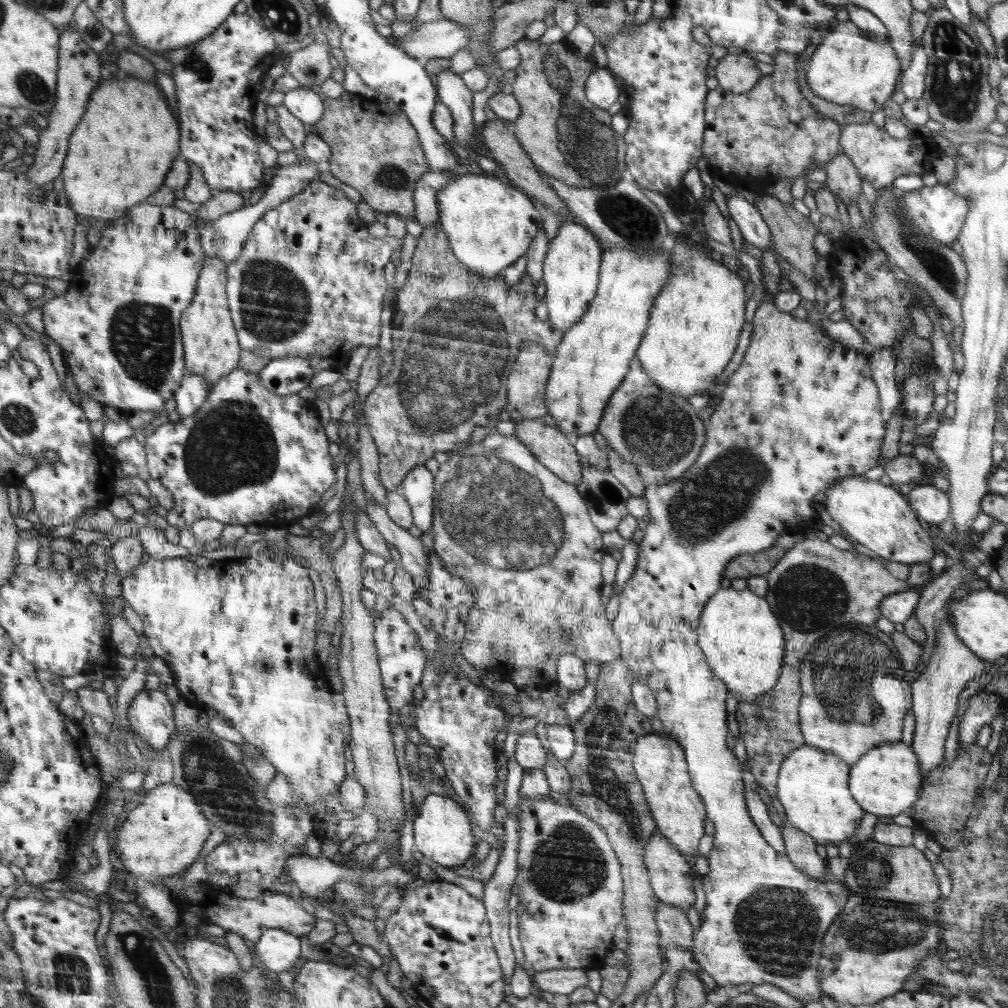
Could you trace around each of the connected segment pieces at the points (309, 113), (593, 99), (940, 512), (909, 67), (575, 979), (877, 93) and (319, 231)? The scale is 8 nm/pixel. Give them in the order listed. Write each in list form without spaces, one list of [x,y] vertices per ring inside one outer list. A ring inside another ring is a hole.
[[[300,86],[284,95],[283,106],[303,123],[316,125],[324,117],[324,99],[309,87]]]
[[[596,68],[589,75],[585,85],[585,98],[593,104],[594,107],[608,110],[617,102],[619,97],[619,88],[616,85],[615,78],[607,68]]]
[[[918,483],[909,492],[907,501],[917,516],[934,528],[951,516],[948,495],[930,484]]]
[[[919,43],[905,65],[900,90],[908,100],[920,100],[925,90],[925,77],[928,71],[928,55]]]
[[[558,969],[536,973],[533,982],[542,991],[569,995],[587,985],[588,977],[584,969]]]
[[[836,21],[828,30],[822,43],[816,46],[809,64],[806,66],[806,80],[812,92],[828,102],[837,105],[850,105],[871,114],[886,109],[887,101],[895,90],[898,81],[901,61],[890,43],[881,43],[870,40],[852,21]]]
[[[314,179],[304,187],[302,192],[290,196],[290,199],[282,202],[273,210],[266,212],[262,218],[255,222],[248,238],[244,241],[242,250],[238,253],[237,259],[228,266],[228,299],[229,310],[232,312],[233,323],[238,331],[238,338],[241,339],[241,351],[247,351],[260,356],[269,356],[272,359],[298,357],[308,359],[313,370],[334,370],[344,371],[350,358],[350,350],[360,346],[369,348],[379,344],[380,340],[380,316],[384,308],[384,294],[386,294],[386,280],[384,280],[384,266],[390,262],[390,256],[401,250],[403,239],[386,235],[382,238],[372,238],[368,234],[368,223],[366,228],[363,220],[356,214],[356,204],[350,202],[344,192],[332,188],[332,186]]]

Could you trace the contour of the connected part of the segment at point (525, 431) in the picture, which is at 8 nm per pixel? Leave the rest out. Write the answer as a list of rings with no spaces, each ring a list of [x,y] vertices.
[[[526,419],[515,423],[515,437],[521,439],[558,478],[574,484],[581,481],[580,460],[574,452],[575,446],[566,442],[566,434],[558,432],[554,426],[544,424],[541,419]]]

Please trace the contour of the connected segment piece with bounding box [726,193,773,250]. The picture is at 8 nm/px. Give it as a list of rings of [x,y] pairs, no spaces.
[[[736,193],[731,198],[727,198],[726,206],[746,241],[762,250],[767,246],[772,247],[772,231],[768,223],[756,212],[752,204],[744,200],[742,194]]]

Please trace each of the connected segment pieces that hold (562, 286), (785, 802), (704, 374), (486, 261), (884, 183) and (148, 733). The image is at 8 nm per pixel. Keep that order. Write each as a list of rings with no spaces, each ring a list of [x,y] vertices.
[[[564,223],[558,229],[555,238],[549,241],[549,247],[543,264],[543,279],[546,284],[546,303],[550,324],[566,332],[586,314],[590,302],[597,296],[600,284],[600,254],[596,236],[584,228],[584,224]]]
[[[808,745],[794,749],[781,765],[776,796],[785,808],[787,820],[798,830],[809,834],[817,843],[838,844],[854,836],[854,833],[860,829],[865,810],[854,800],[849,791],[850,767],[837,754]]]
[[[676,237],[670,239],[671,248],[671,266],[673,272],[670,273],[668,284],[664,289],[661,290],[660,296],[654,301],[653,310],[649,313],[649,328],[648,332],[645,333],[644,340],[641,342],[641,347],[637,351],[636,360],[641,362],[641,365],[646,370],[646,373],[652,377],[658,388],[662,386],[662,390],[668,390],[672,394],[677,394],[681,397],[692,397],[694,394],[708,393],[708,388],[714,386],[716,382],[716,376],[724,372],[726,364],[730,362],[730,356],[734,354],[736,350],[736,344],[738,344],[738,336],[740,336],[740,330],[742,330],[742,324],[744,324],[744,304],[746,304],[746,296],[744,296],[744,282],[732,274],[728,268],[724,268],[722,264],[714,262],[712,258],[708,258],[702,250],[696,250],[696,245],[691,247],[685,241],[678,241]]]
[[[464,174],[440,190],[441,220],[453,253],[472,271],[486,277],[499,276],[529,250],[541,230],[540,217],[532,199],[505,181],[484,174]]]
[[[873,121],[850,123],[841,130],[839,142],[841,153],[846,153],[862,180],[868,180],[879,193],[892,185],[898,176],[917,174],[924,176],[933,172],[932,164],[943,154],[943,142],[933,136],[911,132],[909,138],[890,138],[884,128],[878,128]]]
[[[145,688],[129,702],[127,721],[130,730],[151,748],[166,749],[175,732],[173,707],[165,692]]]

